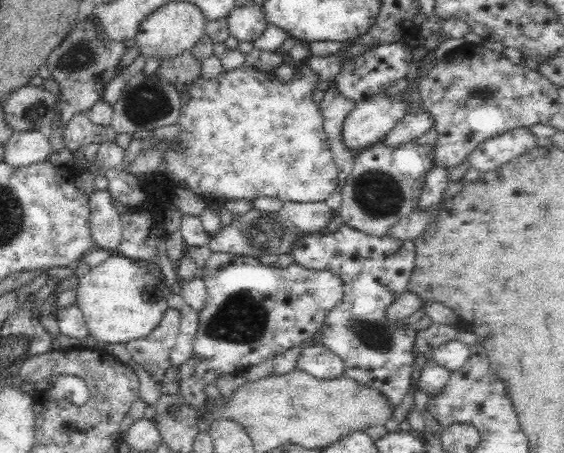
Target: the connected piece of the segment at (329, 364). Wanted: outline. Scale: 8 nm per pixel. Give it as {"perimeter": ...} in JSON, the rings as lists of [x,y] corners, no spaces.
{"perimeter":[[[317,344],[302,350],[295,369],[305,371],[316,379],[327,380],[342,376],[345,367],[341,357],[325,345]]]}

